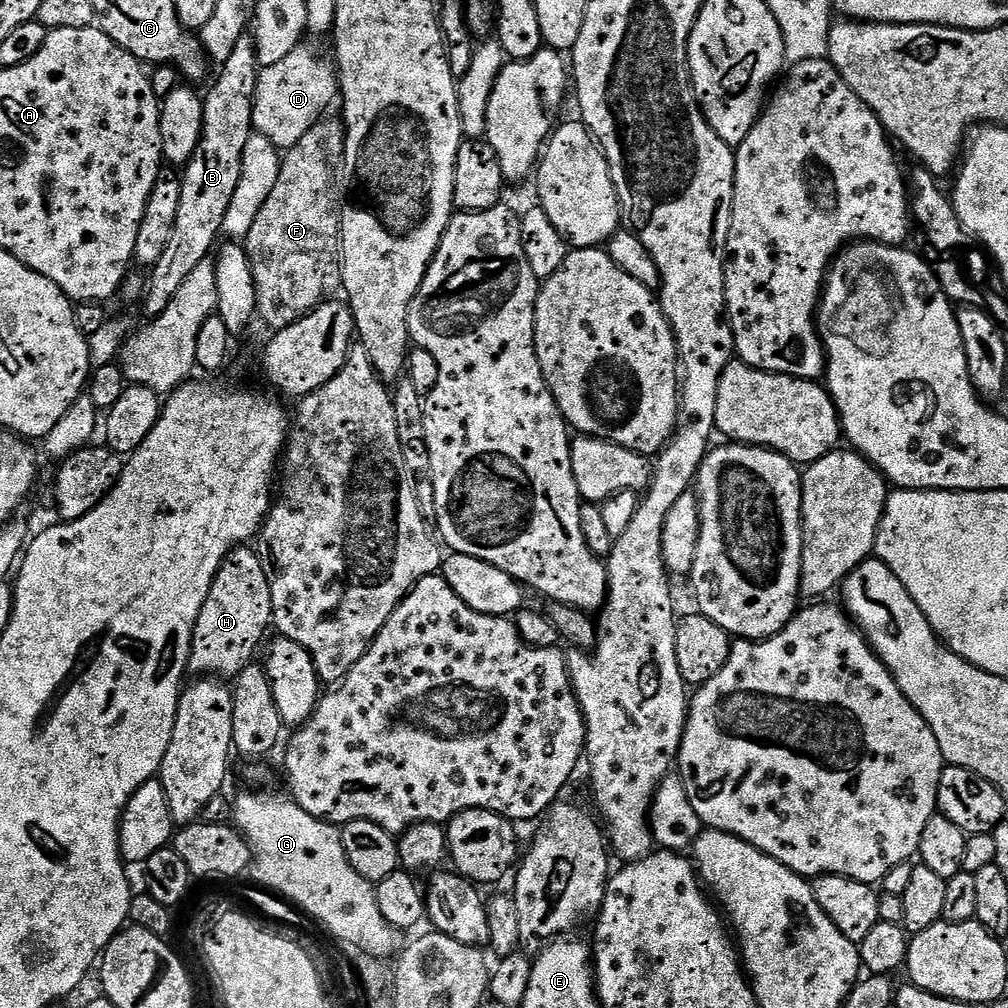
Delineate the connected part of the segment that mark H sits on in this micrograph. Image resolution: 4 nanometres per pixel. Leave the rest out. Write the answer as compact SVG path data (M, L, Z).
M240 546L227 556L226 559L222 562L222 566L218 570L218 574L214 578L214 582L212 583L212 589L210 590L210 594L206 598L206 602L202 606L202 610L198 614L198 622L196 623L196 629L194 630L194 634L192 635L192 653L190 654L190 658L188 659L188 672L196 678L234 678L238 675L242 669L244 669L248 663L253 661L254 652L257 650L262 638L267 634L268 628L270 632L270 625L272 624L272 582L270 579L269 569L266 567L265 561L255 556L254 553L251 552L251 547L248 546Z

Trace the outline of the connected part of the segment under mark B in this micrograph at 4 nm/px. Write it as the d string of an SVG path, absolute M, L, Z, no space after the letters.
M246 34L238 38L230 58L222 61L219 68L216 85L209 90L208 96L206 92L203 97L204 125L200 141L182 172L182 202L178 205L174 234L170 234L170 243L162 258L151 265L152 277L147 277L142 293L142 305L148 318L160 316L162 310L170 306L174 294L178 294L182 282L186 282L186 278L190 278L192 271L198 267L198 262L213 255L218 244L216 239L220 240L224 231L226 209L230 206L230 198L234 198L234 190L242 174L242 150L246 150L246 142L254 135L252 107L262 71L255 36Z

